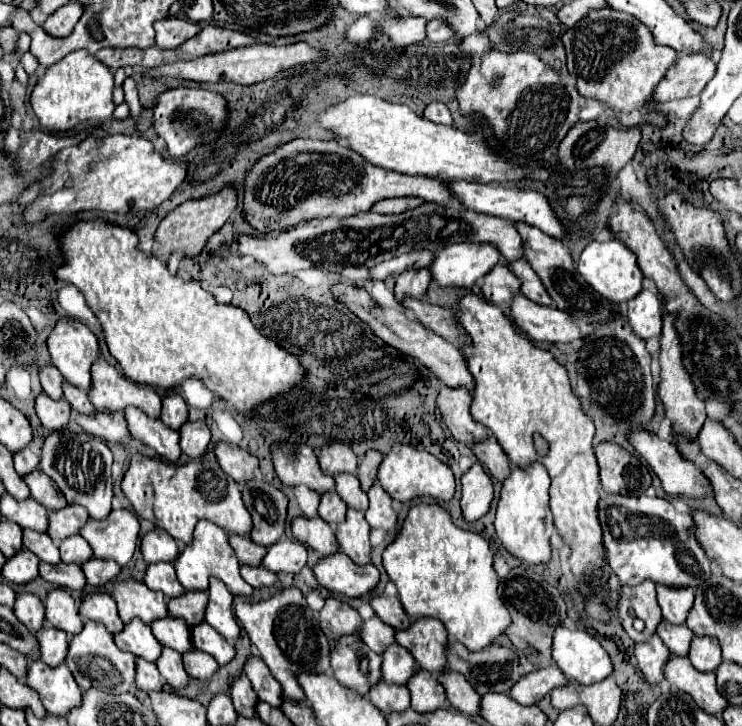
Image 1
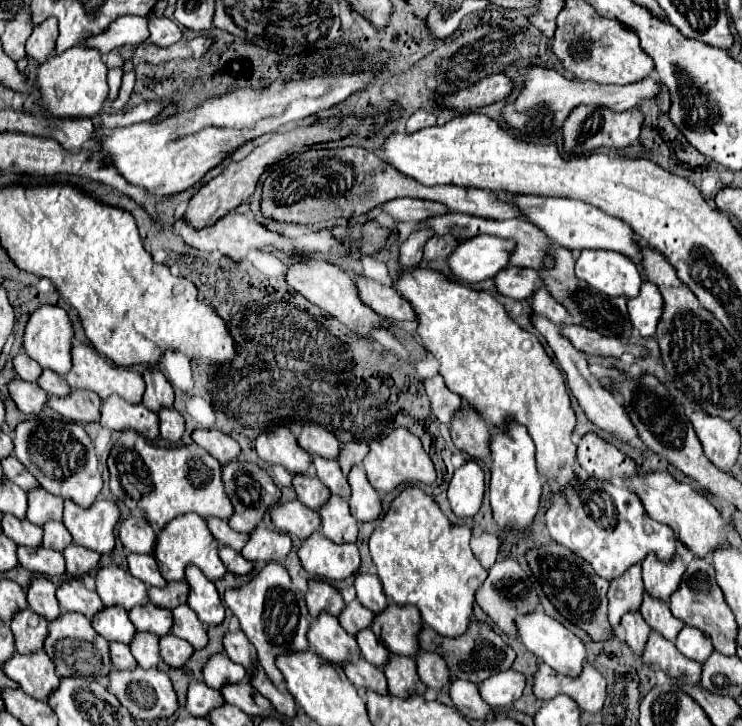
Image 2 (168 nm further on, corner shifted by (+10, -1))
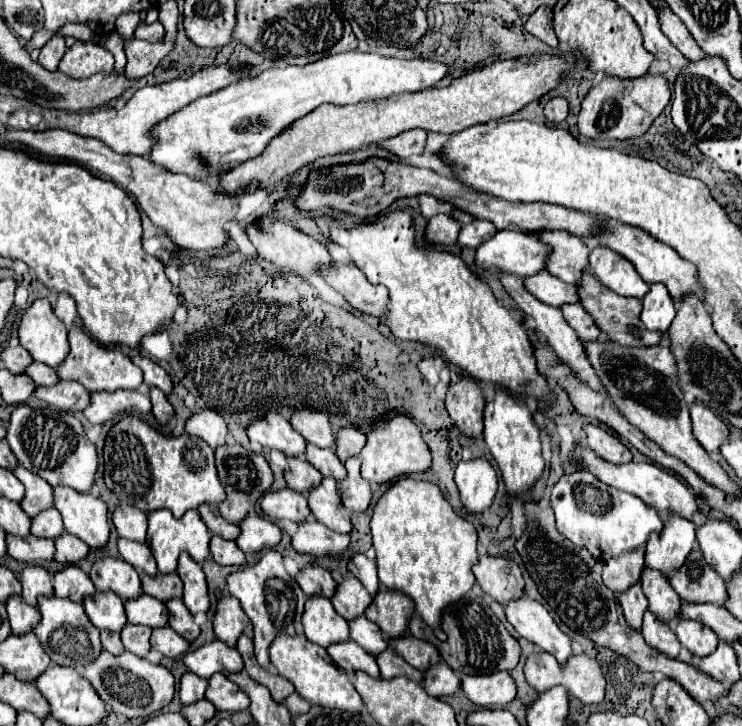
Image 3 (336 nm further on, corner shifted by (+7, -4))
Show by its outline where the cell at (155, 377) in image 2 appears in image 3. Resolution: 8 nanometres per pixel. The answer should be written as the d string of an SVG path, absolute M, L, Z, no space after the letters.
M134 357L134 363L144 371L144 385L148 385L148 389L158 387L164 395L172 393L172 379L158 363L146 357Z

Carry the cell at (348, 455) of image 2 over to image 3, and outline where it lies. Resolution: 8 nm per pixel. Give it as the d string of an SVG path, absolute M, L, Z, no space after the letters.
M346 427L336 433L336 455L342 463L348 461L348 457L356 457L364 445L366 435L360 433L356 427Z

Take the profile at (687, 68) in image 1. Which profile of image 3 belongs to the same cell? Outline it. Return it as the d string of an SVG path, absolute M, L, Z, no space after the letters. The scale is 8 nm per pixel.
M558 95L554 99L550 99L546 105L544 105L544 117L548 119L548 123L552 125L560 125L568 115L568 101L566 97Z

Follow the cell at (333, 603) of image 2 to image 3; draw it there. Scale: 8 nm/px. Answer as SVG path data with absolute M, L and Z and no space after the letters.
M308 565L306 569L302 569L296 577L298 585L302 587L302 591L306 593L306 597L314 597L314 595L322 595L332 599L336 593L336 581L332 579L330 571L324 567L316 567L316 565Z

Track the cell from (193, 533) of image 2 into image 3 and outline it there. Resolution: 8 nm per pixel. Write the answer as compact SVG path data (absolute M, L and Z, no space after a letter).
M168 509L152 511L148 515L148 545L156 557L158 571L160 573L172 573L178 565L178 555L186 551L196 563L204 563L210 557L210 531L200 519L198 511L186 511L182 519L174 519L174 515Z

